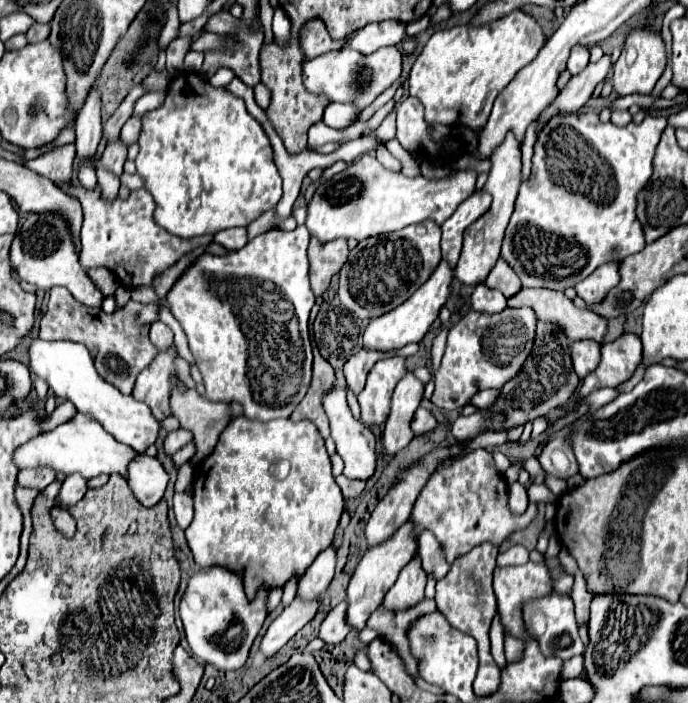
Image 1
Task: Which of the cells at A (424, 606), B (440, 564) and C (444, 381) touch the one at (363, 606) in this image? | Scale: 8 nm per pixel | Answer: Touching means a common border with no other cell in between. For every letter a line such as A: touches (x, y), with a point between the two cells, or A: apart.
A: touches (370, 614)
B: touches (417, 540)
C: apart

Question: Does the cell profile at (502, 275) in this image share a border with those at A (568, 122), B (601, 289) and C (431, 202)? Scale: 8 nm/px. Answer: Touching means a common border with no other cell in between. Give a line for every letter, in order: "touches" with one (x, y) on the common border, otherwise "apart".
A: touches (512, 269)
B: apart
C: apart

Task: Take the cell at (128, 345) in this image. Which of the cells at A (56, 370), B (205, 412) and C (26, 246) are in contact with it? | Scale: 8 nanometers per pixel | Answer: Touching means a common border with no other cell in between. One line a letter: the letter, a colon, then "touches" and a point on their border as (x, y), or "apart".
A: touches (92, 360)
B: apart
C: touches (74, 296)

